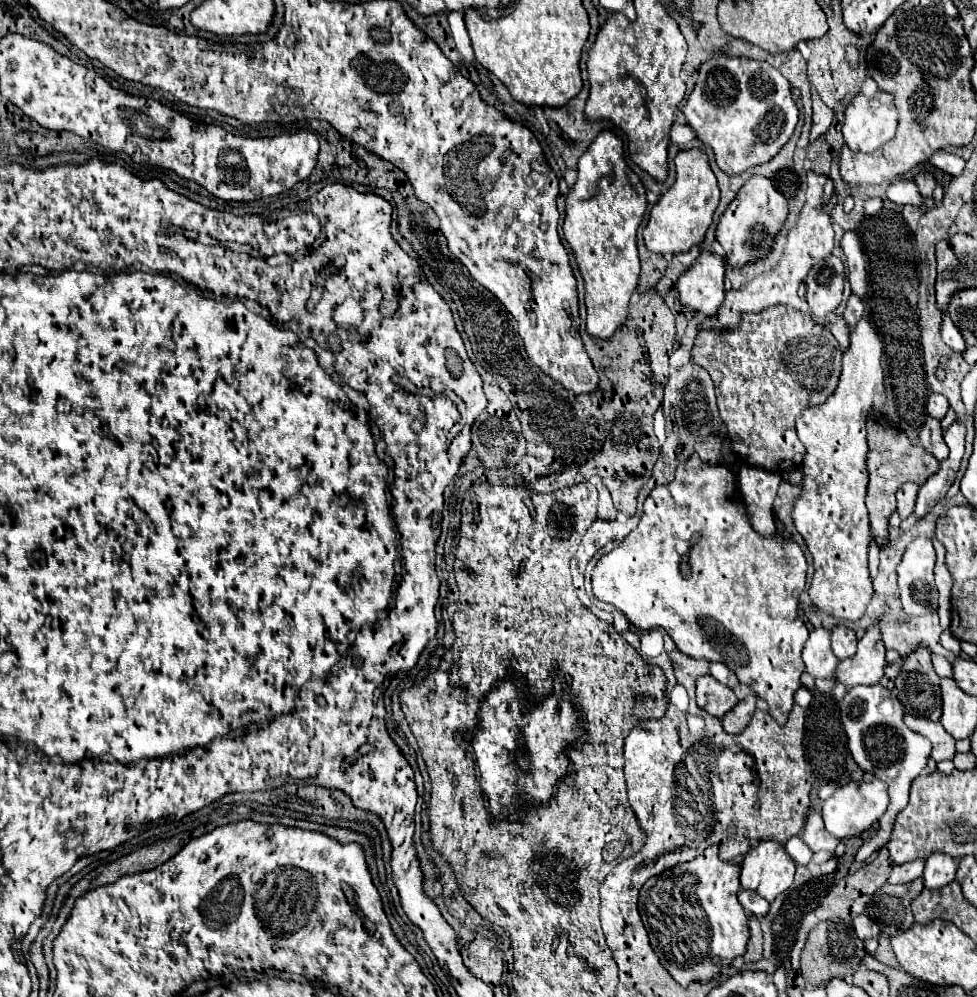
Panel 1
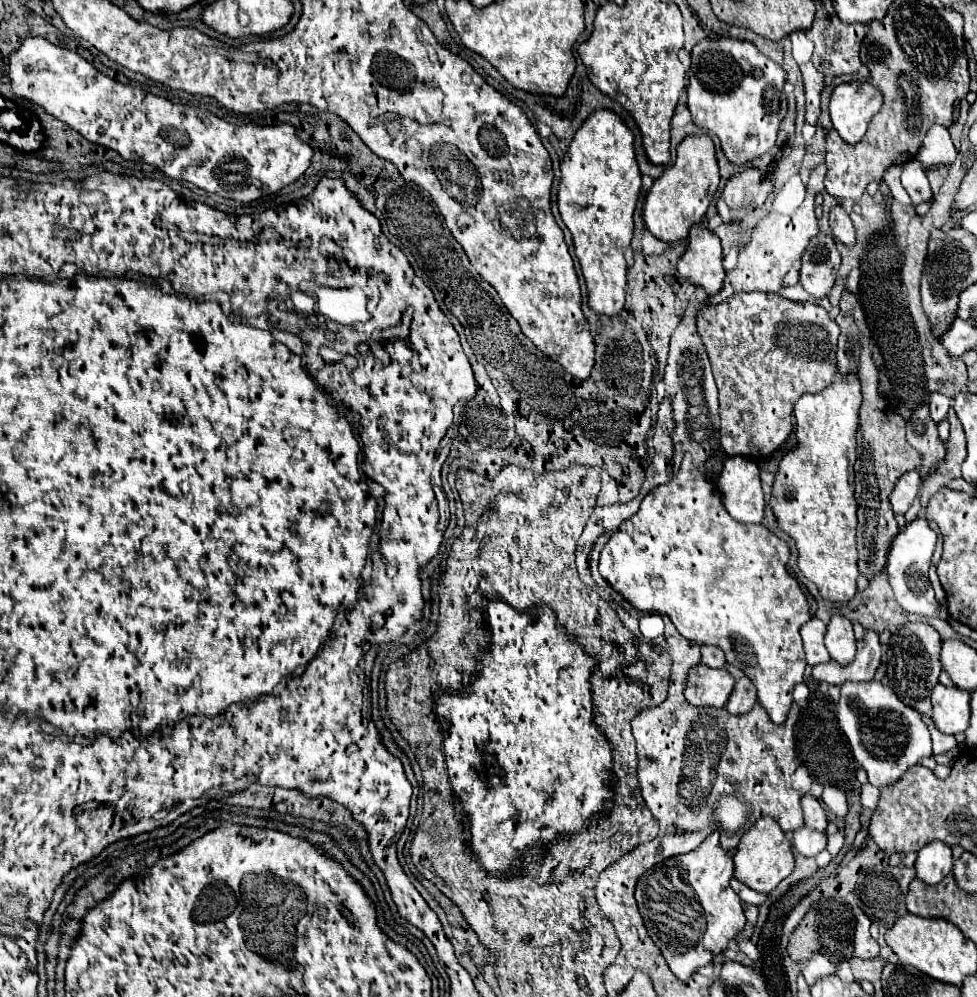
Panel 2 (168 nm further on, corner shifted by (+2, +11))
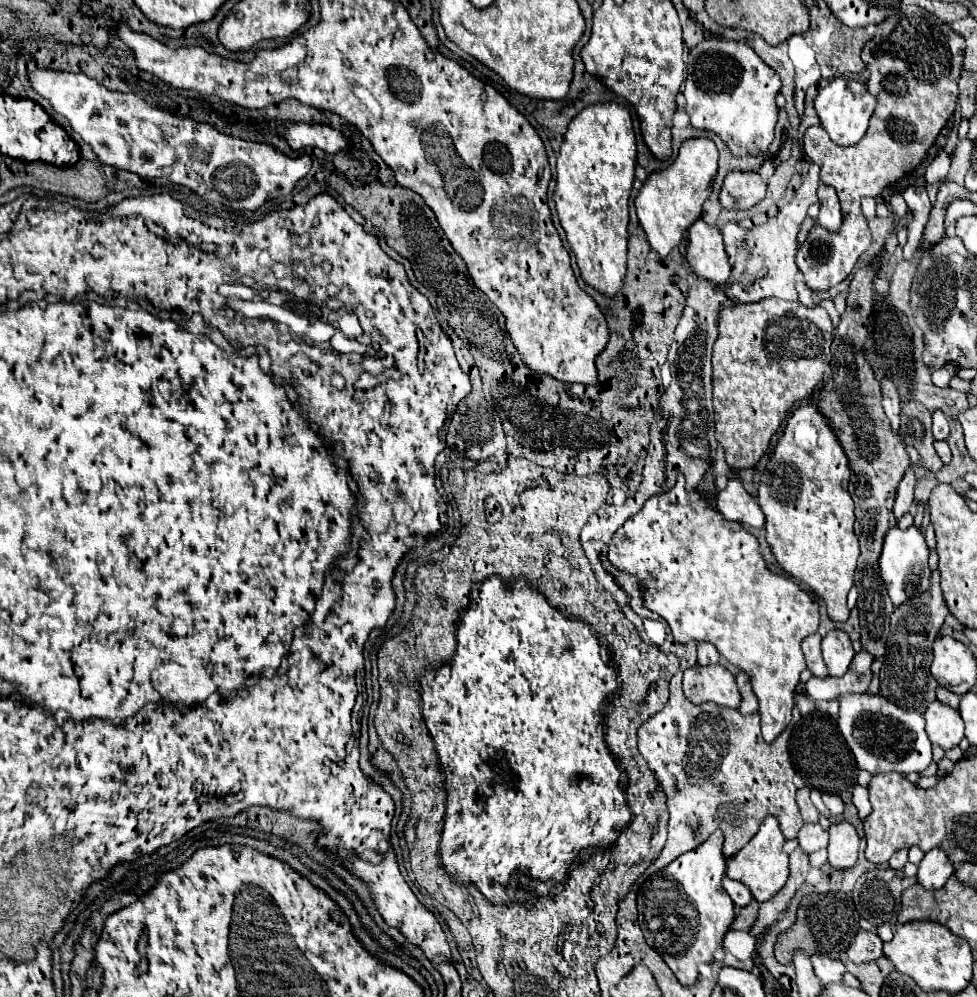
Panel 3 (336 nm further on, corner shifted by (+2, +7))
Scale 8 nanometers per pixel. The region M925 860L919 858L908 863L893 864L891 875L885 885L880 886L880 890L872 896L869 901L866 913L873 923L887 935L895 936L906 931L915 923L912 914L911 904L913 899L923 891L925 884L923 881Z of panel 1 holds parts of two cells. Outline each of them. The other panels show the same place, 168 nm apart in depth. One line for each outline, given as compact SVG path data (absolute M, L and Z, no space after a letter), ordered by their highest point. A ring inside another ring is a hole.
M919 858L908 863L893 864L887 882L890 885L908 885L915 879L923 878L925 860Z
M923 878L908 885L885 885L872 896L866 913L873 923L887 935L895 936L915 923L911 904L925 887Z

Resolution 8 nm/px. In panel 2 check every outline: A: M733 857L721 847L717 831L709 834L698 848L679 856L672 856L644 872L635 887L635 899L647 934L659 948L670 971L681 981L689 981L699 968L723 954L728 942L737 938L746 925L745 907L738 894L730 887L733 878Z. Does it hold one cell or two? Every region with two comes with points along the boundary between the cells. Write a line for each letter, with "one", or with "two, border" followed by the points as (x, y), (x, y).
A: one

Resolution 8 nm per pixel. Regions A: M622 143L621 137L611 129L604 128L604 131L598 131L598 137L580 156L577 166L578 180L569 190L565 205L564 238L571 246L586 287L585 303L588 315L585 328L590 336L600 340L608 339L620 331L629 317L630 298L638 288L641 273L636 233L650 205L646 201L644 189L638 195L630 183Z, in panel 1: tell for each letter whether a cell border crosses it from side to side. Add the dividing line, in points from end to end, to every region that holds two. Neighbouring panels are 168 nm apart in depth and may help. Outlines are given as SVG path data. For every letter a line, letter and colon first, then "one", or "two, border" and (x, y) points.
A: one

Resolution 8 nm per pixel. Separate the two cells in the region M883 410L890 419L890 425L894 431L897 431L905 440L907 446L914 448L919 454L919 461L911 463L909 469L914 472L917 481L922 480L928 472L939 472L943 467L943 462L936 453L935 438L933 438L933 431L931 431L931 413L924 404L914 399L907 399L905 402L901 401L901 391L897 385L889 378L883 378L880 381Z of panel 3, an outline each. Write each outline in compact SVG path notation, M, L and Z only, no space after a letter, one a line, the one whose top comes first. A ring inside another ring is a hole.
M883 378L880 381L881 385L881 393L882 393L882 404L883 410L890 419L890 425L892 426L894 431L899 431L901 419L900 419L900 411L901 411L901 391L897 385L894 385L894 382L889 378Z
M914 399L902 402L900 411L901 424L898 433L907 446L919 454L919 461L911 463L909 469L914 472L917 481L922 480L928 472L939 472L943 462L936 453L935 438L931 431L931 413L924 404Z

